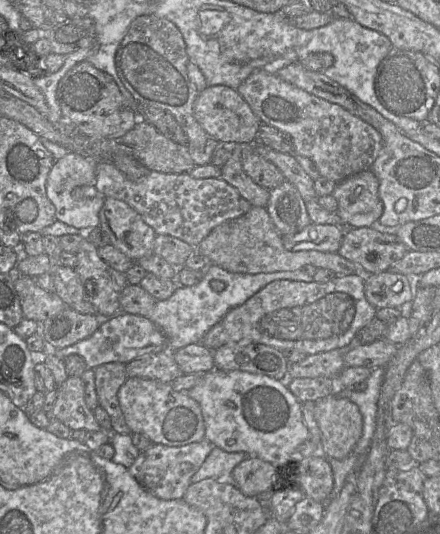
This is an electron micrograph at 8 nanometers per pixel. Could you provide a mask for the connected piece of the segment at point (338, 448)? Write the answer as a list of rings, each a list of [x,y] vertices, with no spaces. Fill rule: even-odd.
[[[331,394],[315,402],[314,416],[321,432],[322,451],[335,459],[346,458],[362,435],[358,406]]]

